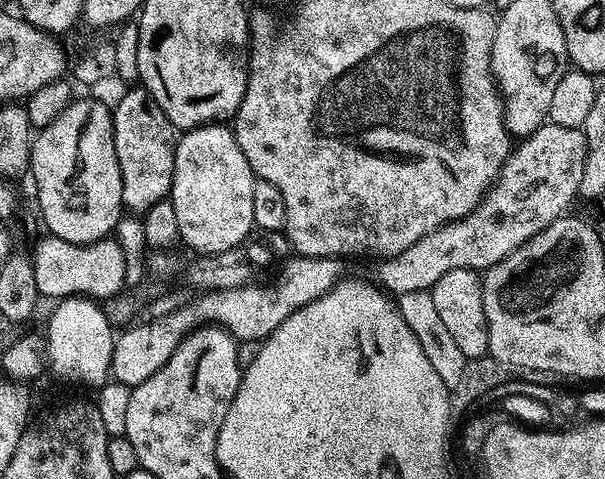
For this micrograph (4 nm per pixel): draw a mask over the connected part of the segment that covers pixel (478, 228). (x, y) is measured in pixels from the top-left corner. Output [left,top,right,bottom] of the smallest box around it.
[376,121,586,296]

